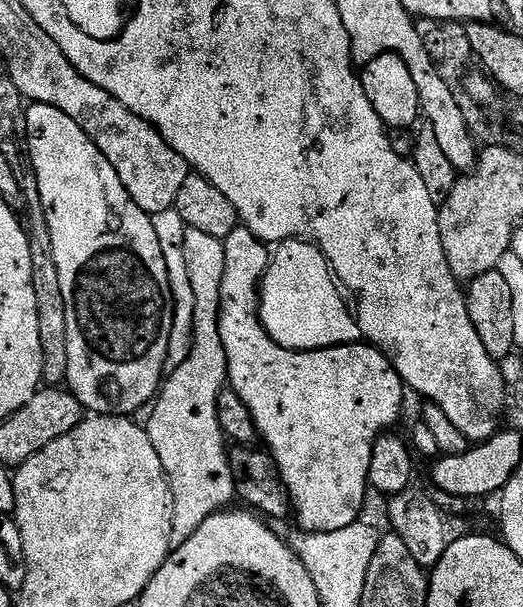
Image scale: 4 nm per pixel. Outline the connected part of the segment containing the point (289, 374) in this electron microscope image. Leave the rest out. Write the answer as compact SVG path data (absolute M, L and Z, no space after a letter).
M245 228L234 230L224 241L226 243L224 248L226 263L224 264L224 284L220 284L220 304L222 305L220 340L224 340L224 352L228 356L229 389L234 390L236 396L240 396L240 400L244 400L244 404L252 412L252 420L256 420L256 428L264 439L265 449L278 465L282 482L286 486L287 492L290 493L292 514L295 519L298 517L299 524L303 526L301 529L312 534L323 534L324 532L336 532L340 528L348 528L353 522L359 521L361 514L358 513L361 512L362 505L366 502L366 490L368 491L370 465L372 464L372 448L379 436L394 428L394 425L396 427L399 425L404 399L403 380L396 372L394 365L375 346L369 344L334 346L325 350L289 350L274 343L259 318L259 287L271 264L271 251L268 249L267 243L261 242L254 233Z

